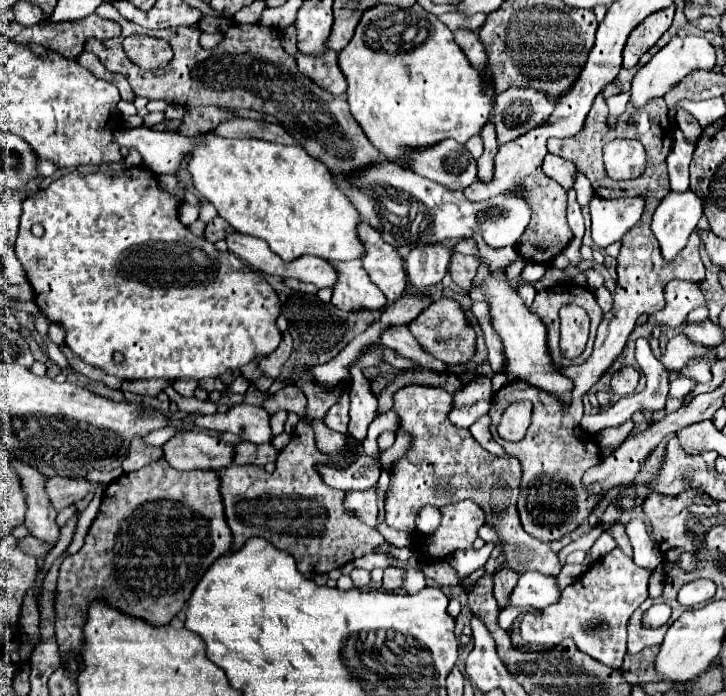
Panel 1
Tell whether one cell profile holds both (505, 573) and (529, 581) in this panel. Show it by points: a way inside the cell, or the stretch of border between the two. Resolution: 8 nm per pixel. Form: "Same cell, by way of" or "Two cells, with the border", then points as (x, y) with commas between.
Two cells, with the border (509, 605), (510, 596), (511, 593), (515, 590), (515, 587), (517, 586), (519, 575)

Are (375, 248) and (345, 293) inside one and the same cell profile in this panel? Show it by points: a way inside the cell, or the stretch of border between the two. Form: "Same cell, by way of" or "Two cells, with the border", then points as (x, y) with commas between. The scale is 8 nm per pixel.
Two cells, with the border (361, 259), (364, 270), (366, 270), (369, 279), (372, 280), (372, 282), (386, 295), (386, 298), (388, 299), (389, 303)

